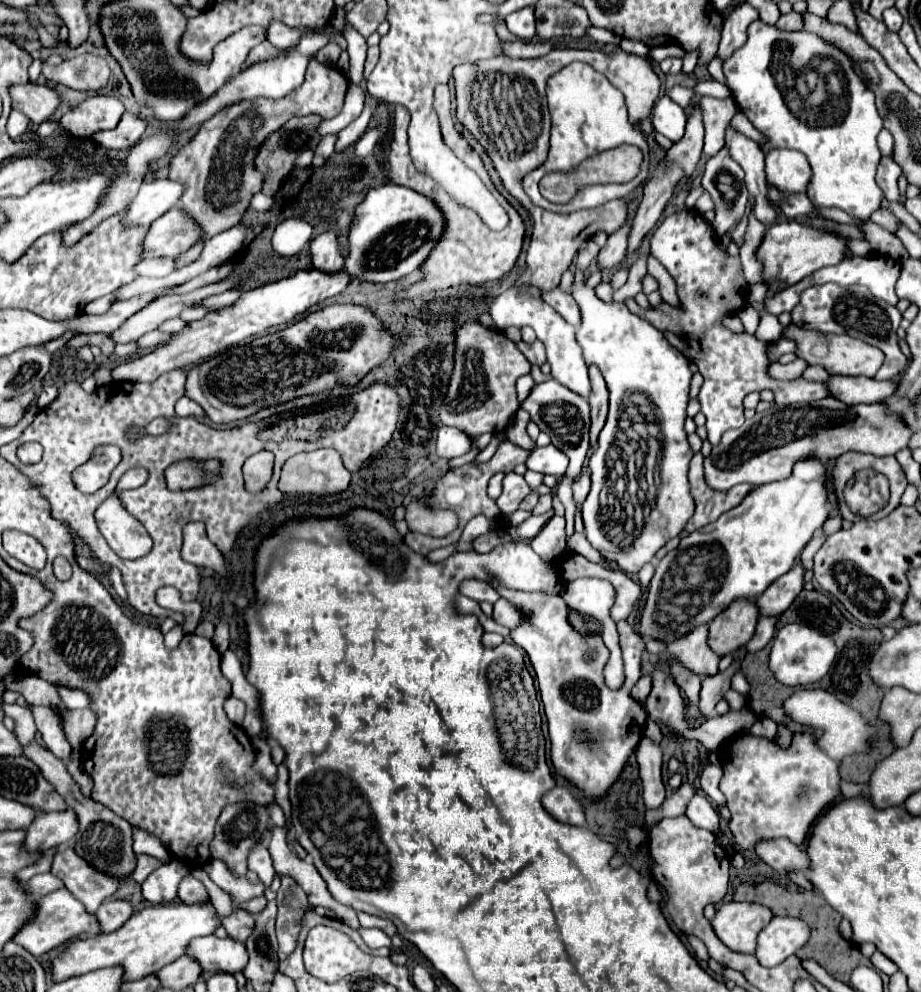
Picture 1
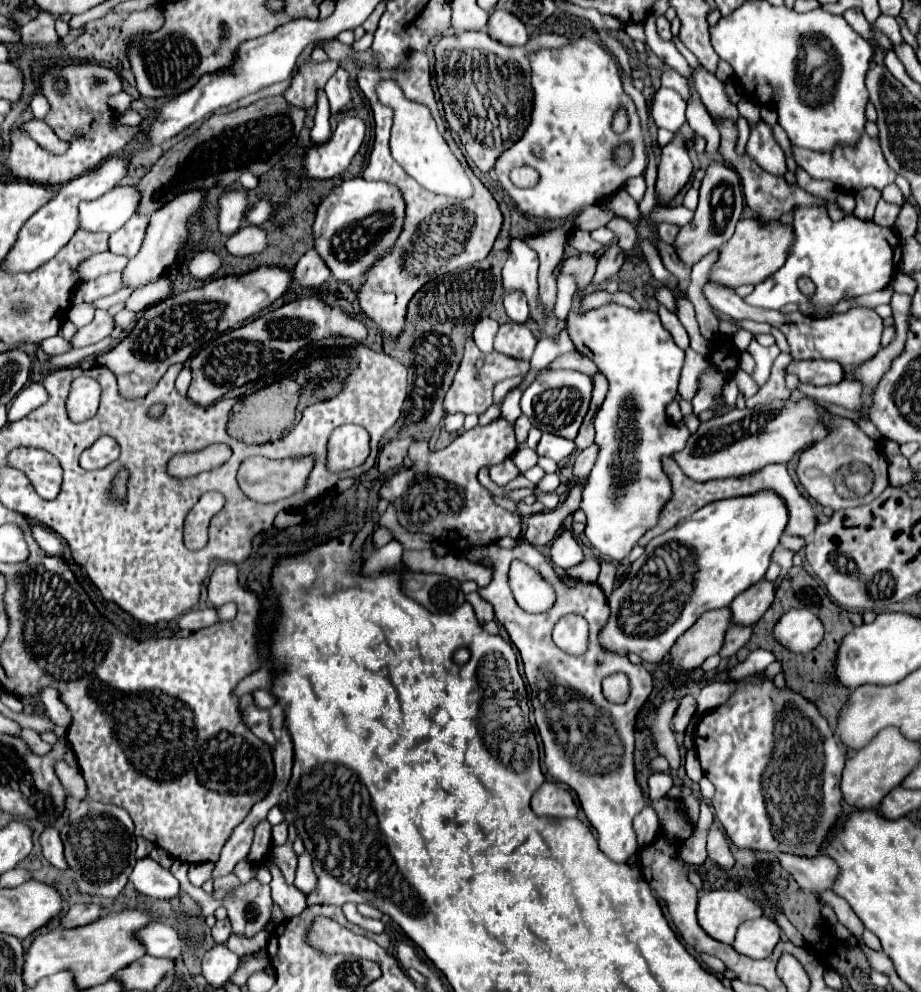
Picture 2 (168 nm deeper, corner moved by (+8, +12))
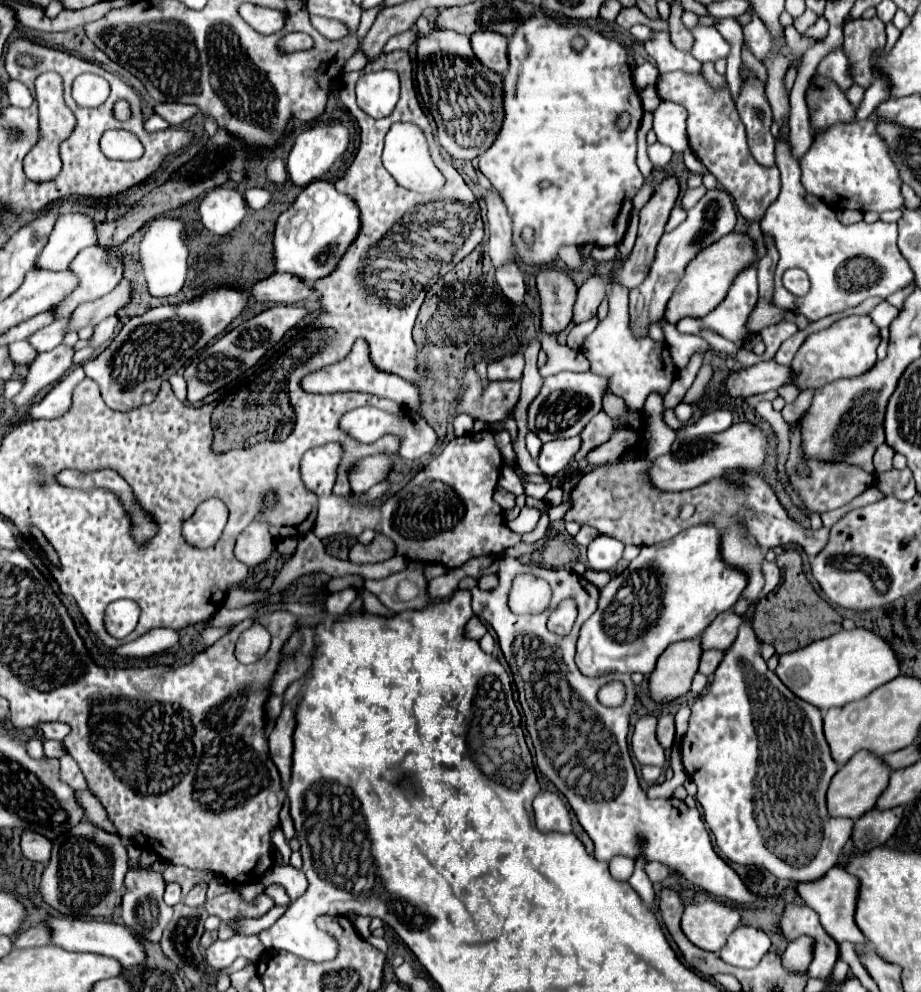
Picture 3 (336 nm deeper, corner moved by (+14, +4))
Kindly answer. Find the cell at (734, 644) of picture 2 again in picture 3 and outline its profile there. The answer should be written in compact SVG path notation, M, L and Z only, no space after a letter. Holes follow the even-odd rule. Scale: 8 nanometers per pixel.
M706 650L702 654L702 660L700 660L700 672L706 674L706 676L712 676L720 664L720 660L724 658L724 652L722 650Z

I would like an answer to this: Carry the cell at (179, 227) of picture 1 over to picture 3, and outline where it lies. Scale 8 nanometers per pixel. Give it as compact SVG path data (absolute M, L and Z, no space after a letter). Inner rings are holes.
M104 246L84 248L72 260L70 268L80 278L80 286L56 306L58 316L70 316L78 304L108 294L124 278L124 258Z

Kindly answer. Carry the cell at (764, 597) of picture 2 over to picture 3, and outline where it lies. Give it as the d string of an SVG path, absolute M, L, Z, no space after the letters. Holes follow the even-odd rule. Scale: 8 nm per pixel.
M732 610L716 616L716 620L702 634L702 648L704 650L710 650L710 648L728 650L738 636L740 624L744 624L744 616L738 616Z

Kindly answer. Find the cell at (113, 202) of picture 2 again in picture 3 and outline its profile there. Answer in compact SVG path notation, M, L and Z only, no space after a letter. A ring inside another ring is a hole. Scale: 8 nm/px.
M72 212L58 218L48 244L44 246L38 268L50 270L64 270L74 260L74 256L98 242L96 220L84 212Z

